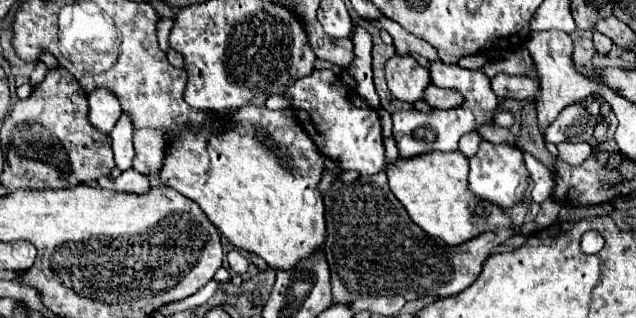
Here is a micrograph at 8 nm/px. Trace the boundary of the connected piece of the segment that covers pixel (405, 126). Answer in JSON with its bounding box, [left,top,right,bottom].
[393,61,497,159]

